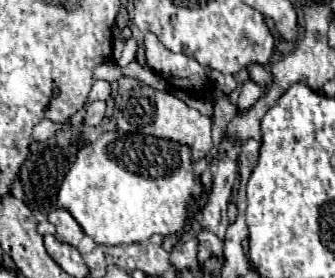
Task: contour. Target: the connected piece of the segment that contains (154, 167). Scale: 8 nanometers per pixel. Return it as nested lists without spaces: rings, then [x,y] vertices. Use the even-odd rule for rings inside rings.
[[[117,130],[105,132],[81,148],[61,184],[55,206],[67,208],[97,244],[133,244],[145,242],[153,234],[181,232],[189,202],[201,192],[203,184],[193,170],[187,144]]]

